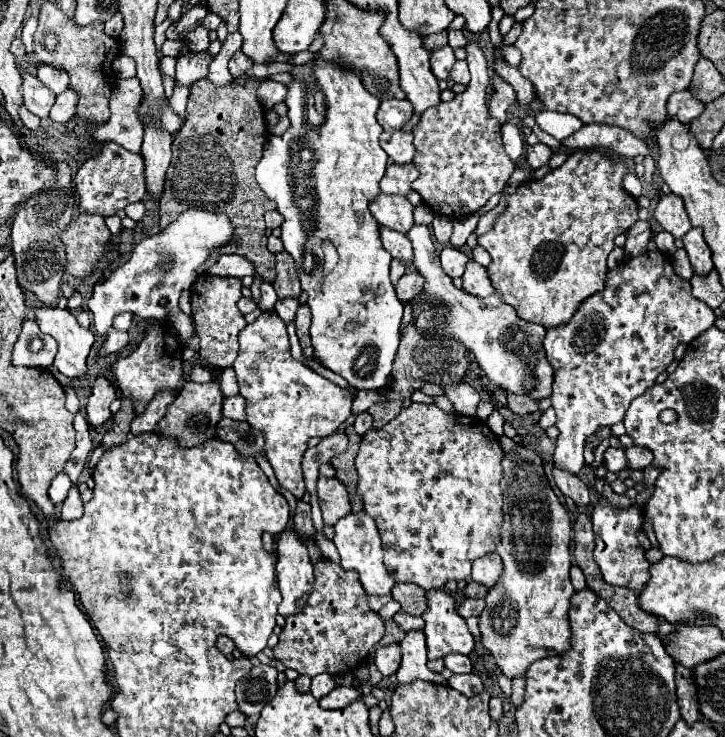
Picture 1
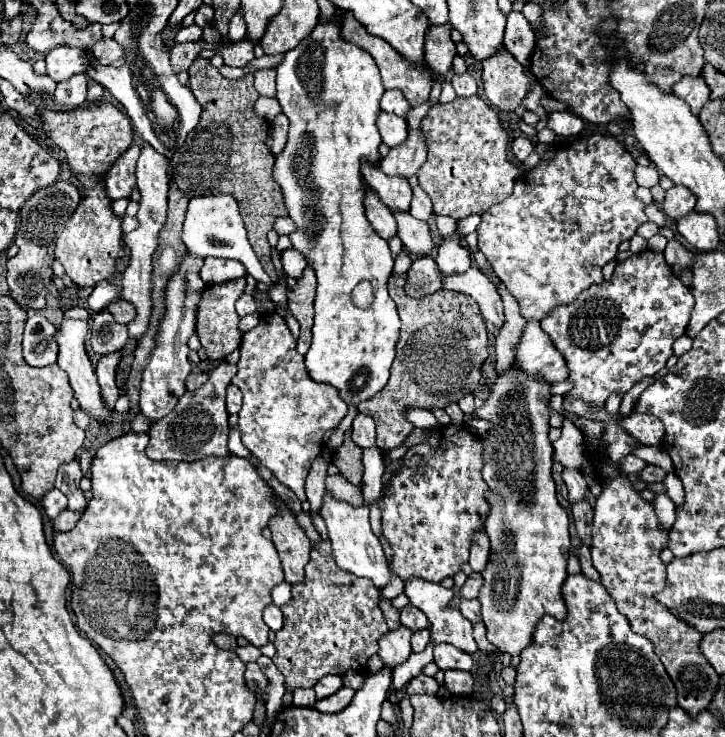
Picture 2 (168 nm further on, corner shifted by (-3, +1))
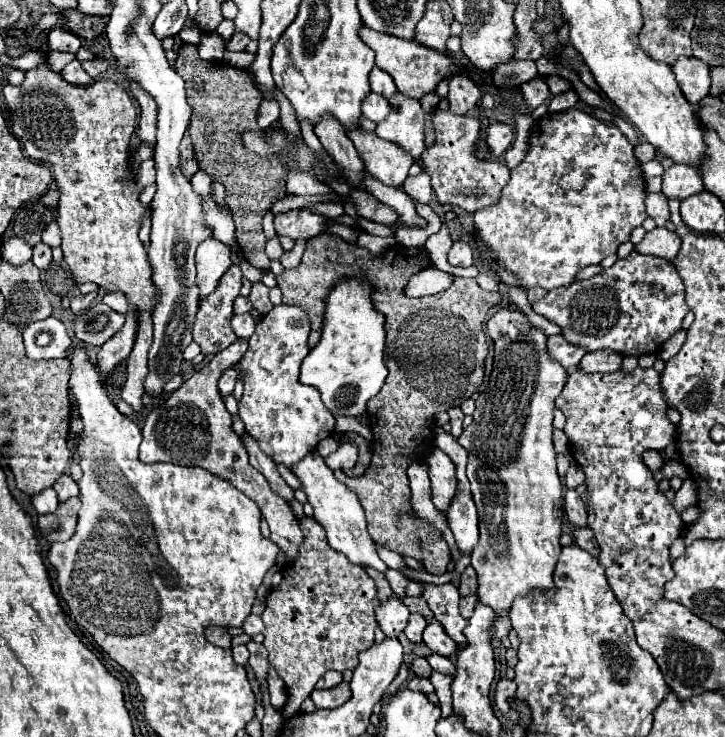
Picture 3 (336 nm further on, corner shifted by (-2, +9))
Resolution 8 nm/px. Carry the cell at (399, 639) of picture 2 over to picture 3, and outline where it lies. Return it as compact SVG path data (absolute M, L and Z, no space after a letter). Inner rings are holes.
M390 596L386 602L376 606L376 620L378 626L382 628L382 632L386 636L398 636L404 632L406 628L406 620L410 616L408 608L402 604L402 600L398 596Z

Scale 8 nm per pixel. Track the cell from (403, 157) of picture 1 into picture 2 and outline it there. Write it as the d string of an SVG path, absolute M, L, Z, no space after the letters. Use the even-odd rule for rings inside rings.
M381 112L379 116L379 132L381 132L381 138L387 146L399 146L407 140L409 136L409 126L405 122L405 118L399 118L399 116L391 116L391 114L385 114Z

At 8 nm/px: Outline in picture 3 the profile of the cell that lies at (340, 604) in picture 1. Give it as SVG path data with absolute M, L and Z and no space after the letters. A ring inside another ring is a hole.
M310 516L302 518L300 528L302 528L304 540L300 544L298 556L290 564L282 566L282 582L276 588L270 588L266 610L262 614L262 620L264 620L262 644L268 650L268 662L278 670L290 696L288 704L282 710L284 720L300 712L300 704L310 696L318 678L324 672L354 670L358 666L358 654L374 644L374 630L378 626L374 618L374 608L378 606L374 580L364 572L362 566L352 564L350 560L346 560L346 556L342 556L340 552L334 552L326 544L324 528L314 518Z

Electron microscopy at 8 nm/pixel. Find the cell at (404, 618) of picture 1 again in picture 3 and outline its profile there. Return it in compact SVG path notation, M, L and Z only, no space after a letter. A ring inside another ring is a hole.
M406 596L406 598L404 598L404 604L406 604L406 608L408 608L410 612L418 612L418 614L422 614L426 620L434 618L434 616L432 616L432 610L428 608L428 604L426 604L424 598L410 598L410 596Z

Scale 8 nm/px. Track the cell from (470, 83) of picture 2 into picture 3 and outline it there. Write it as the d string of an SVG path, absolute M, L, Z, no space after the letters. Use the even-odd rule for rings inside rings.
M452 76L450 78L450 92L448 92L448 102L450 102L450 112L452 114L466 114L470 108L476 106L476 102L482 98L482 90L466 76Z

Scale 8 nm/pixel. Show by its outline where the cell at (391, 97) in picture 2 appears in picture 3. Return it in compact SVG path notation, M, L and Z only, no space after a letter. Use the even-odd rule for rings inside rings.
M374 68L374 70L370 72L370 88L372 88L372 92L382 94L382 96L386 96L386 98L390 98L390 96L396 92L394 82L392 82L392 78L388 76L388 72L382 72L380 68Z

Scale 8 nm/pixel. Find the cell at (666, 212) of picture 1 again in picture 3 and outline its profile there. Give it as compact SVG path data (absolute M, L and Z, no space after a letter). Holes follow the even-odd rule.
M672 164L664 172L664 182L662 182L662 192L666 198L678 198L684 200L686 196L698 194L704 190L700 172L694 170L690 164Z

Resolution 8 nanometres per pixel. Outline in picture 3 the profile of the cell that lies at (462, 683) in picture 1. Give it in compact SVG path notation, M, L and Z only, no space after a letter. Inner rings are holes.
M430 654L430 656L426 656L426 660L428 660L428 664L432 666L432 670L454 676L454 664L452 664L450 658L444 658L444 656L440 656L440 654Z

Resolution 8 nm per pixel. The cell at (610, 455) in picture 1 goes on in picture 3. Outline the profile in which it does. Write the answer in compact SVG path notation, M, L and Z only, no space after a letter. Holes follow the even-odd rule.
M658 450L646 452L646 454L644 454L644 462L646 462L646 466L648 466L652 472L658 472L658 470L664 466L664 458L662 458L662 454L660 454Z

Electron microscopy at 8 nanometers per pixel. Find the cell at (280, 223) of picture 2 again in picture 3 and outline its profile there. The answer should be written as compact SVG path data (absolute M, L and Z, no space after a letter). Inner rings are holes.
M302 208L278 214L274 218L274 226L278 236L288 236L292 240L310 240L326 230L326 218L308 208Z

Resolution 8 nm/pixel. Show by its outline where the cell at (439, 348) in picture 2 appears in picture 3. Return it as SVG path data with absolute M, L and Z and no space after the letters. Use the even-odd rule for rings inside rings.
M320 234L312 240L308 240L306 252L304 252L302 262L300 262L298 268L284 270L282 274L276 276L276 286L282 290L282 302L306 308L306 312L310 312L312 330L310 330L308 344L310 344L310 348L314 348L314 344L320 342L322 320L324 320L324 310L326 310L326 296L334 288L334 282L340 280L342 276L344 278L366 276L366 280L372 284L372 288L374 288L374 292L372 292L374 310L378 310L386 318L384 330L386 330L386 368L388 368L386 384L382 386L378 396L374 396L368 404L368 426L370 426L372 436L374 436L372 438L374 456L372 456L370 468L366 470L366 474L362 477L348 477L342 470L336 470L334 474L340 482L344 482L350 490L356 492L356 496L358 496L358 500L360 500L360 504L366 512L368 534L372 536L372 540L376 544L382 544L390 550L396 550L398 554L410 556L410 558L418 560L426 568L426 572L440 576L440 574L446 572L446 566L450 562L450 550L448 550L446 540L438 534L428 536L428 540L420 540L414 534L406 534L406 536L400 534L400 528L398 528L400 512L402 510L410 512L410 486L408 486L406 468L412 462L424 462L428 458L430 450L434 448L434 444L432 444L432 440L434 440L432 434L434 434L434 428L436 428L434 416L438 412L448 412L450 408L460 406L462 400L470 398L480 388L482 378L484 378L484 360L486 360L486 354L488 354L488 342L486 342L482 322L486 318L486 312L492 306L502 304L502 294L482 290L474 278L454 278L452 286L444 292L438 292L436 296L406 298L404 296L404 286L408 284L410 276L417 274L424 268L430 268L430 266L432 266L430 256L422 246L420 248L406 248L402 244L394 244L386 252L382 252L378 256L372 256L366 248L348 244L336 234Z

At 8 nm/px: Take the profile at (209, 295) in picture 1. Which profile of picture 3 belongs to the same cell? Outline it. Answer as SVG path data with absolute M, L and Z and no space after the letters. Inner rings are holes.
M232 264L220 278L216 290L206 300L202 300L192 326L192 338L202 348L202 354L214 356L238 338L230 326L230 318L232 302L240 294L240 286L240 266Z

